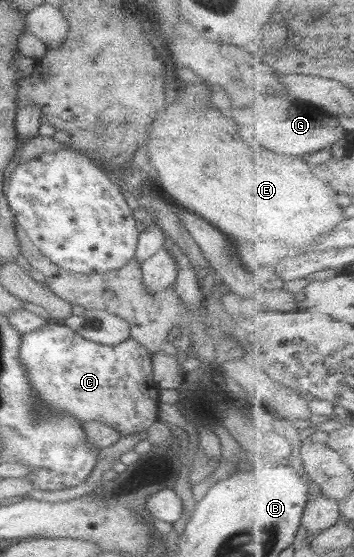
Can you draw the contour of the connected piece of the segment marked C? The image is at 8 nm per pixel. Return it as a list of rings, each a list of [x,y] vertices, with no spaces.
[[[44,323],[34,331],[20,335],[18,360],[28,376],[28,384],[38,393],[38,399],[44,399],[49,407],[58,409],[64,415],[76,417],[77,423],[98,421],[112,427],[122,436],[132,436],[151,427],[158,419],[158,385],[154,381],[151,365],[152,354],[128,337],[116,345],[104,345],[84,339],[64,324]]]

